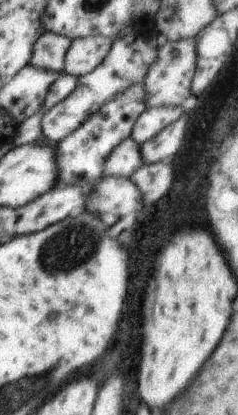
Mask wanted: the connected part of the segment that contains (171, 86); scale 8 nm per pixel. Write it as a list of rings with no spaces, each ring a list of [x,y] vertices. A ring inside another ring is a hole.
[[[180,39],[180,41],[160,41],[156,61],[148,67],[145,76],[146,105],[160,107],[160,105],[182,106],[191,96],[191,85],[196,73],[196,43],[194,39]]]

